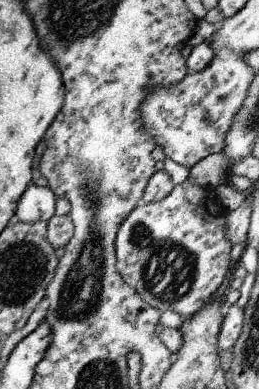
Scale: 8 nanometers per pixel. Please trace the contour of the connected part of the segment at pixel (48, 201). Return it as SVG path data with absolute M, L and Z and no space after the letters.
M30 185L30 193L22 197L22 205L18 206L20 222L48 222L55 214L56 194L48 186Z

